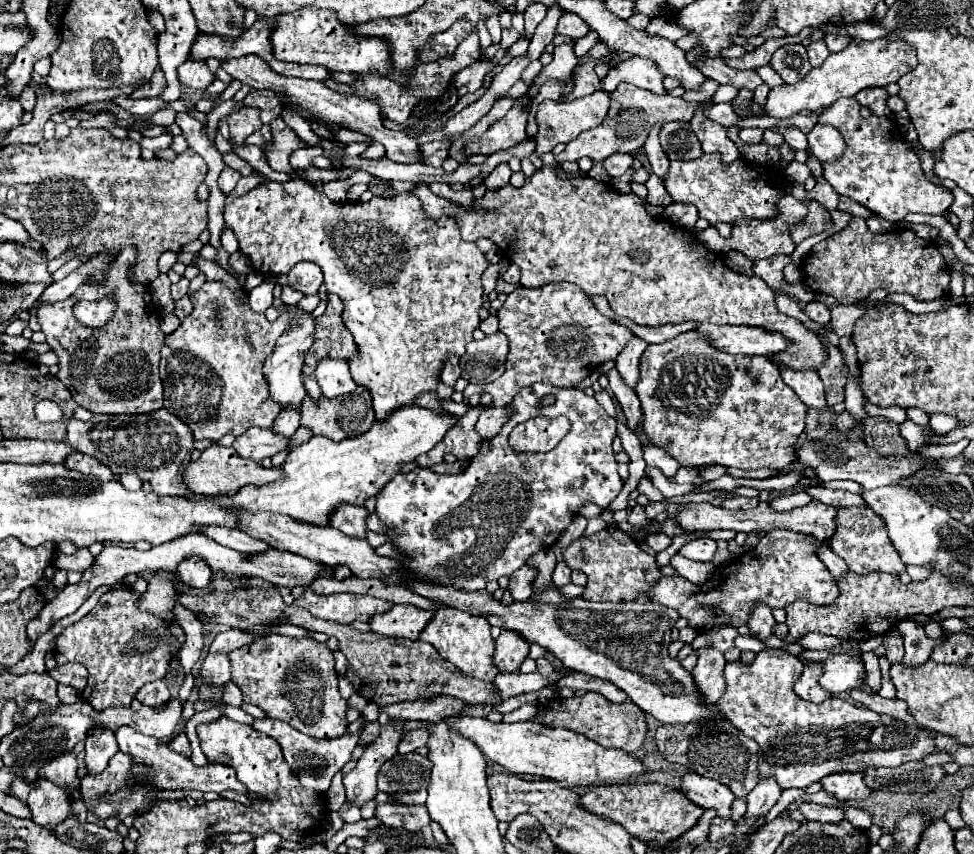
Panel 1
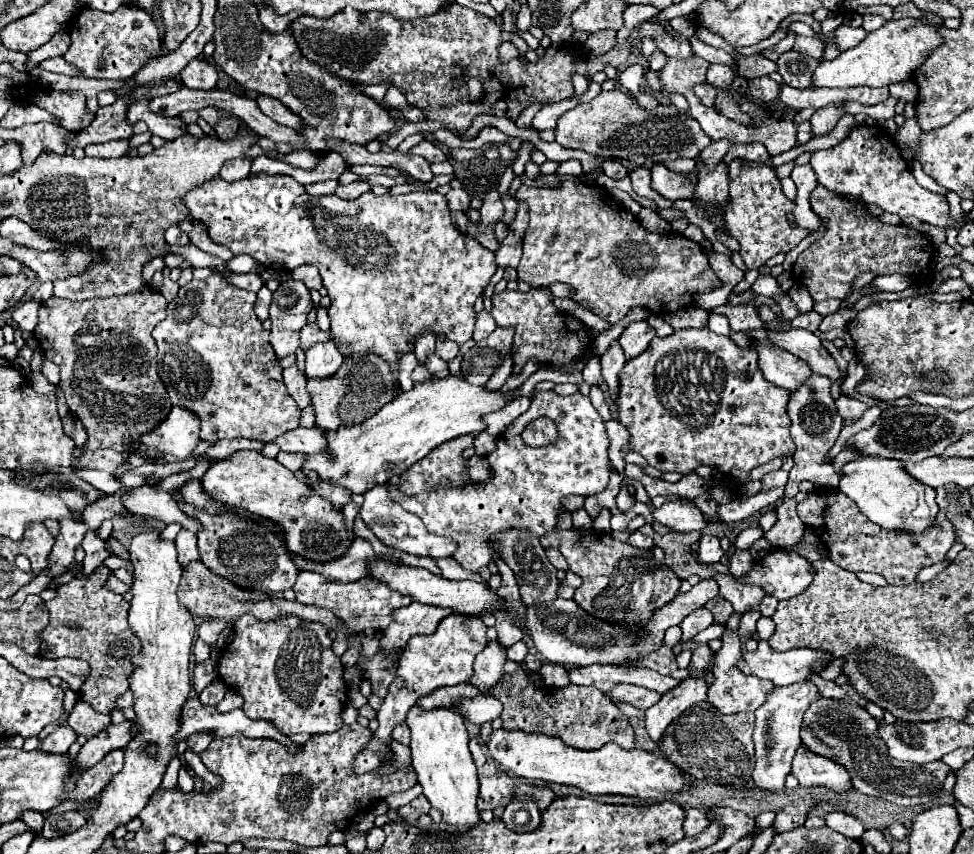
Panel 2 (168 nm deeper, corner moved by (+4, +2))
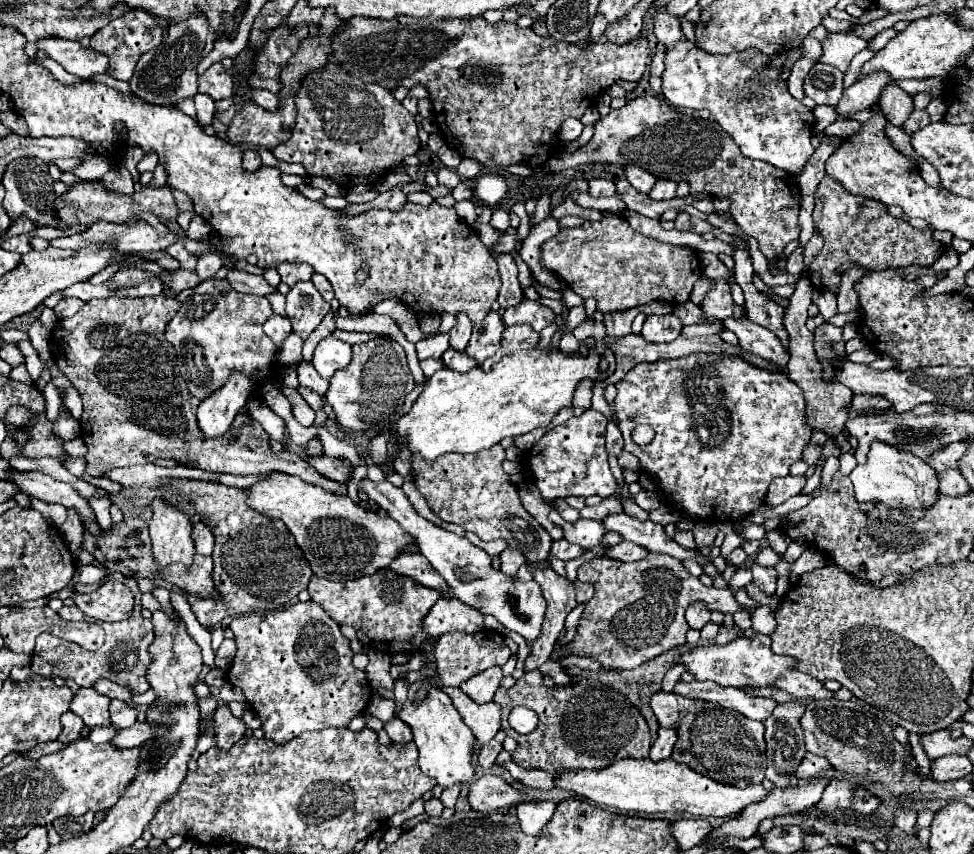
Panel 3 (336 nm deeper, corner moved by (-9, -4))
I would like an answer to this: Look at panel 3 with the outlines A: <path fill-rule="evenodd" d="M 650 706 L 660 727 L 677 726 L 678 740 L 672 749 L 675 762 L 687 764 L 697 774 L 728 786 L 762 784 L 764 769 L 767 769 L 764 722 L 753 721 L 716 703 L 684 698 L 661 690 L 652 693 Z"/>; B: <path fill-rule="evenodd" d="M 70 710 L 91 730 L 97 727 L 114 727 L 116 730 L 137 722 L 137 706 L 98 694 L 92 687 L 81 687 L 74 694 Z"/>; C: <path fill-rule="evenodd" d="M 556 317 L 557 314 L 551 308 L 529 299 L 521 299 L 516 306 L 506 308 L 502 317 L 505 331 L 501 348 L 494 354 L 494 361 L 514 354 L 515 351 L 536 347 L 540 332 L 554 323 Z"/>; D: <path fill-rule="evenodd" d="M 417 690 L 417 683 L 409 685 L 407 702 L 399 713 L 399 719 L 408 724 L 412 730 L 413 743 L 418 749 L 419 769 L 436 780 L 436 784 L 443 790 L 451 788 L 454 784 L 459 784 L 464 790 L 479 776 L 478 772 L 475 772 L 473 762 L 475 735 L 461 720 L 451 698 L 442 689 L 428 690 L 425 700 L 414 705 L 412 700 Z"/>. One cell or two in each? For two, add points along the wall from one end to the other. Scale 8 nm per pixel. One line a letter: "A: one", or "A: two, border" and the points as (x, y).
A: one
B: two, border (111, 699), (108, 710), (113, 726)
C: two, border (505, 327), (526, 323), (539, 333)
D: one

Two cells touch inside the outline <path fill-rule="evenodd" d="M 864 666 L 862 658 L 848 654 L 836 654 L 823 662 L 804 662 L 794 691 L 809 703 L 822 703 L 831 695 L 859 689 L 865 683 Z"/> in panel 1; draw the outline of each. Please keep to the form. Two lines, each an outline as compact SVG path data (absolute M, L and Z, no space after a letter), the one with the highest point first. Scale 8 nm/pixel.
M836 654L822 663L823 675L819 677L819 684L830 695L840 692L851 692L859 689L864 681L864 660L848 656L848 654Z
M804 662L801 676L794 685L796 694L809 703L822 703L829 698L830 692L823 690L819 684L819 677L823 675L823 666L821 662Z

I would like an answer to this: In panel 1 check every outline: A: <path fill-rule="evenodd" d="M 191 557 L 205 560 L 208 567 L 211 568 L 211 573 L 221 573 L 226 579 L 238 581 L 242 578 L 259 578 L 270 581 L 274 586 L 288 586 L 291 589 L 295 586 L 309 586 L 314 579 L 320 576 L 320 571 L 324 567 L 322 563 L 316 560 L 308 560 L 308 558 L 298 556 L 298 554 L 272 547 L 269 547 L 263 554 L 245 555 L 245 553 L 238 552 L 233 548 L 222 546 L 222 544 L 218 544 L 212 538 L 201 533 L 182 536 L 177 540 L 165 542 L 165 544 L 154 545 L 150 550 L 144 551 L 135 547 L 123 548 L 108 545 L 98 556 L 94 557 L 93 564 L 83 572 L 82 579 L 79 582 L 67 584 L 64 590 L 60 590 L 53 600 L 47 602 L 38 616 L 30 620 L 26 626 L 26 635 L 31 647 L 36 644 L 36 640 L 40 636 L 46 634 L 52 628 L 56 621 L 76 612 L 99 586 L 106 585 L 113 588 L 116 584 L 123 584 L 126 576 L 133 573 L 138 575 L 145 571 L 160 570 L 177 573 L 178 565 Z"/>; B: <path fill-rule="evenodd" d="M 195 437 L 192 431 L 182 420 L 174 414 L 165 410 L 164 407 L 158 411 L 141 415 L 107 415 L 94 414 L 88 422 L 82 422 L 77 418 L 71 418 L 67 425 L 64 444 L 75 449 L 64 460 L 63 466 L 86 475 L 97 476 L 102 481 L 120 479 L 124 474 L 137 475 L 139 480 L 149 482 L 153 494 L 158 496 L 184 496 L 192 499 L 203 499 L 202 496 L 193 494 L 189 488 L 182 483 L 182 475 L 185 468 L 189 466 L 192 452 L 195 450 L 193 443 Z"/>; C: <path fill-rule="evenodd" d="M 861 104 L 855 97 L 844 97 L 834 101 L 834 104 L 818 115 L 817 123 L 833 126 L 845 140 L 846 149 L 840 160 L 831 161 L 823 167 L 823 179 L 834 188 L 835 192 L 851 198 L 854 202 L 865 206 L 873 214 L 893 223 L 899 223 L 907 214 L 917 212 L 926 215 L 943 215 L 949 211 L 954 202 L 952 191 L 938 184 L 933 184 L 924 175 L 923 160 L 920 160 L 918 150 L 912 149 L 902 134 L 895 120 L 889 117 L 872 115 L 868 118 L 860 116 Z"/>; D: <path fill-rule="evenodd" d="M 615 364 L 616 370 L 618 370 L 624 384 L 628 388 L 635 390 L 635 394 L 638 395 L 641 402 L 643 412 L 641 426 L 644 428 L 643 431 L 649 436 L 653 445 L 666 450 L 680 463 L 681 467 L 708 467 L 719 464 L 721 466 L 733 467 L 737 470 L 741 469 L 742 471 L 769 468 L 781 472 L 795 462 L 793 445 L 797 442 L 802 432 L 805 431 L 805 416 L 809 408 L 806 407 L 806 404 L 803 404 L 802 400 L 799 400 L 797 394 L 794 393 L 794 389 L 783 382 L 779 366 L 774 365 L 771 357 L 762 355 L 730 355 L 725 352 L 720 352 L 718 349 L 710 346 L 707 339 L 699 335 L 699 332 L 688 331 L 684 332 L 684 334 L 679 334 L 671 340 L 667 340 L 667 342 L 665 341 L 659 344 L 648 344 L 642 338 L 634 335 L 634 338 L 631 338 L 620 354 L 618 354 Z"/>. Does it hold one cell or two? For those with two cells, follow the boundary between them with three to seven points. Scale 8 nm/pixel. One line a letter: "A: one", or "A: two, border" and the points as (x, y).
A: one
B: two, border (75, 451), (92, 455), (104, 463), (115, 478)
C: one
D: two, border (648, 344), (638, 361), (638, 379), (633, 389)

